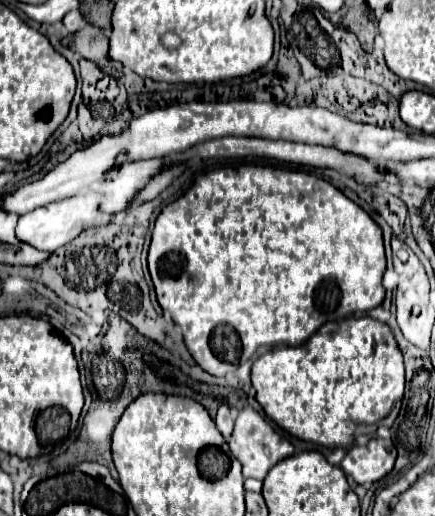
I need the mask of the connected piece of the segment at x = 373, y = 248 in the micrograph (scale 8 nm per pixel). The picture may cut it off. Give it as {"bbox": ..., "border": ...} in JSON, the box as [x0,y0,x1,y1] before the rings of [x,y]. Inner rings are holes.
{"bbox":[149,163,385,376],"border":[[[241,163],[233,167],[222,166],[197,176],[191,188],[181,198],[173,200],[159,212],[149,246],[149,272],[155,284],[159,306],[165,312],[169,312],[175,324],[181,328],[191,356],[199,362],[199,366],[205,372],[213,376],[225,376],[227,372],[235,372],[255,354],[259,346],[279,342],[289,346],[303,344],[325,322],[329,320],[337,322],[353,312],[367,312],[379,306],[385,298],[385,288],[381,284],[385,272],[385,250],[383,250],[381,228],[371,220],[371,216],[365,210],[361,210],[357,204],[345,198],[337,188],[333,188],[323,178],[278,164]]]}

